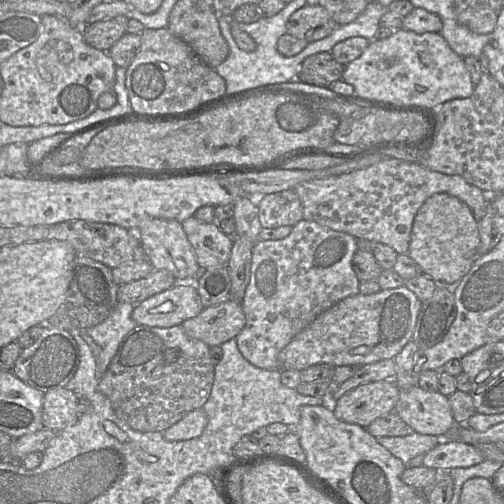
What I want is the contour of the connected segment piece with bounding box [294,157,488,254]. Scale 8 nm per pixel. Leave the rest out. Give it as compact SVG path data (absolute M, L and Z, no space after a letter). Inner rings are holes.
M394 157L385 158L365 169L324 179L302 182L294 187L303 205L303 219L331 230L347 233L358 241L380 242L391 246L398 254L408 254L413 221L418 209L435 193L447 193L462 200L479 222L485 214L488 194L460 175L448 175L430 170L418 162Z

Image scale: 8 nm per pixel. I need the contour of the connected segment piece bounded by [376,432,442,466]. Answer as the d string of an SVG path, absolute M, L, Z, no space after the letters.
M414 432L403 437L378 437L377 442L406 466L418 455L424 455L433 449L442 437L424 435Z

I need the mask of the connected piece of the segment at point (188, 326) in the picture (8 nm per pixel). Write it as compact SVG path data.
M229 299L205 307L197 316L183 321L180 325L186 334L211 347L235 339L245 324L246 317L241 302Z

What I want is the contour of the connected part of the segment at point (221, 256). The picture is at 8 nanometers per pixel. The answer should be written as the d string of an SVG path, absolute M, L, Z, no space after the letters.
M191 216L181 222L201 269L226 266L233 238L221 231L217 223L206 223Z

